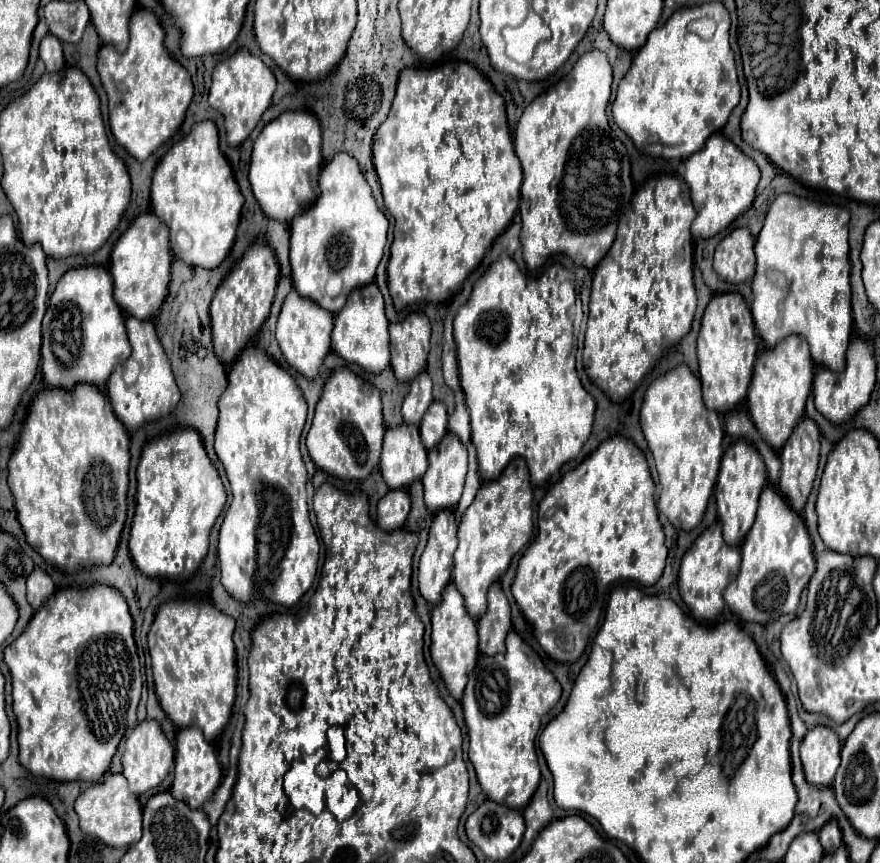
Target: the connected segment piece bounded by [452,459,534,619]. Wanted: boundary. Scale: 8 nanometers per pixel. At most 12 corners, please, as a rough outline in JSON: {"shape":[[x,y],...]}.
{"shape":[[524,459],[482,485],[458,525],[452,583],[466,611],[530,541]]}

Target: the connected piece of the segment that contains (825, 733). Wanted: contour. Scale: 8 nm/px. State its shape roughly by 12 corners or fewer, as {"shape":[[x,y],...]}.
{"shape":[[824,725],[800,743],[808,783],[834,783],[842,743]]}

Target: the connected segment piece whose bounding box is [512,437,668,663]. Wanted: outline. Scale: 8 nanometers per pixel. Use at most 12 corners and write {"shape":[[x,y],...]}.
{"shape":[[612,437],[540,501],[512,595],[576,661],[618,579],[668,549],[648,461]]}

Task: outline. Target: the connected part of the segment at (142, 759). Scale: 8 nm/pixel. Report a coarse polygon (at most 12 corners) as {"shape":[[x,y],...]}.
{"shape":[[156,719],[126,737],[122,773],[134,795],[156,787],[174,747]]}

